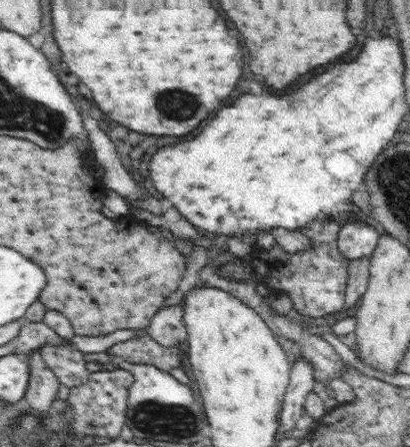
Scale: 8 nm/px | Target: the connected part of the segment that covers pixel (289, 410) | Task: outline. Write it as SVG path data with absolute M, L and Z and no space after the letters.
M304 356L295 359L289 375L289 383L284 395L284 405L280 413L280 431L292 430L296 421L302 417L304 402L316 387L316 376L314 368Z

